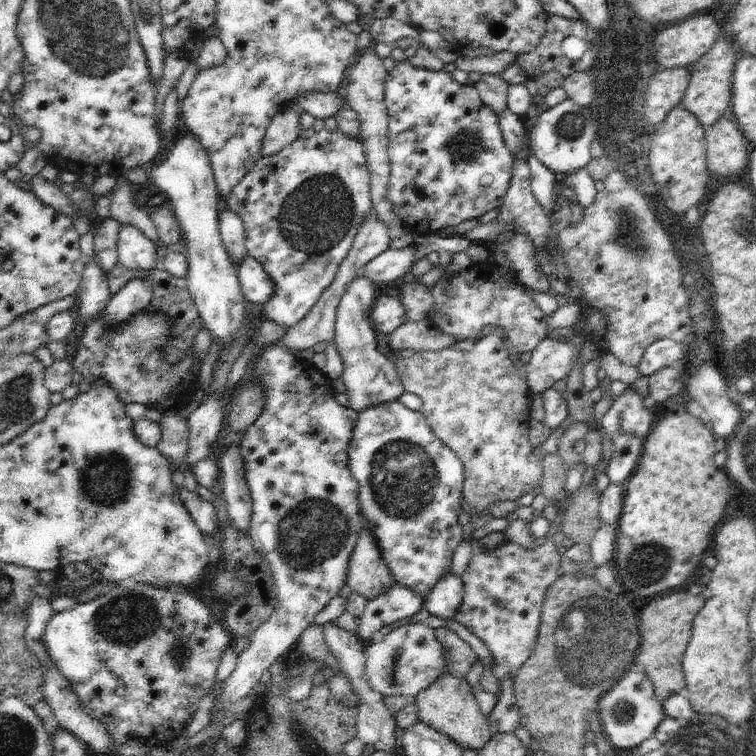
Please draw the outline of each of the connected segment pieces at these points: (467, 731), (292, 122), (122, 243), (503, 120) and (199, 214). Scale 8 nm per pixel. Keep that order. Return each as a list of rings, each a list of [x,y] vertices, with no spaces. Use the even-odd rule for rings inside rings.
[[[449,672],[441,674],[435,682],[431,682],[427,686],[427,690],[421,690],[411,702],[417,706],[419,722],[425,722],[427,726],[435,728],[437,732],[449,736],[461,748],[471,748],[471,750],[485,748],[485,744],[493,736],[489,732],[487,718],[479,712],[473,688],[461,676],[451,676]]]
[[[285,108],[279,114],[275,114],[267,126],[263,144],[261,144],[261,158],[275,156],[285,146],[295,142],[301,136],[299,128],[299,110],[297,108]]]
[[[121,226],[117,234],[119,266],[125,270],[155,270],[161,268],[157,246],[149,242],[135,226]]]
[[[505,108],[497,116],[497,122],[499,122],[499,130],[501,130],[501,136],[503,136],[507,150],[513,154],[513,158],[525,160],[527,158],[525,144],[529,142],[529,134],[527,134],[523,118],[519,118],[517,114],[513,114],[511,110]]]
[[[185,134],[179,138],[173,148],[167,152],[167,158],[161,166],[157,166],[149,178],[153,184],[167,194],[167,198],[173,204],[173,214],[181,226],[183,232],[183,244],[187,248],[189,258],[189,270],[187,270],[187,290],[191,294],[191,300],[195,302],[195,308],[199,310],[199,318],[203,322],[203,328],[207,328],[207,334],[213,340],[221,342],[219,354],[215,364],[221,360],[221,354],[225,348],[233,342],[233,336],[239,332],[239,328],[249,326],[249,322],[243,322],[245,314],[245,296],[241,292],[241,284],[237,278],[237,268],[231,264],[229,254],[223,248],[221,236],[219,236],[219,212],[217,204],[221,200],[219,190],[215,186],[213,170],[209,164],[209,156],[201,142],[195,138],[195,134]]]

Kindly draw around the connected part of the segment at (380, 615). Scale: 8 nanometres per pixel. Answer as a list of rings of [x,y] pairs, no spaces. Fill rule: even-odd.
[[[393,584],[387,592],[365,604],[355,634],[361,640],[365,640],[383,626],[389,626],[391,622],[397,624],[401,622],[401,618],[413,616],[415,612],[421,610],[421,604],[423,604],[423,596],[419,596],[415,590],[405,588],[401,584]]]

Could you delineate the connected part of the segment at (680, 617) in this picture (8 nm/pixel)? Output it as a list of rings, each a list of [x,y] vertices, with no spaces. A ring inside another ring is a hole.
[[[673,592],[661,598],[653,598],[641,608],[639,646],[637,646],[637,654],[633,656],[633,664],[639,666],[643,674],[651,680],[655,688],[655,698],[661,704],[665,704],[667,698],[679,694],[679,690],[687,686],[681,664],[691,638],[691,622],[703,604],[705,604],[703,594],[693,596],[687,592]]]

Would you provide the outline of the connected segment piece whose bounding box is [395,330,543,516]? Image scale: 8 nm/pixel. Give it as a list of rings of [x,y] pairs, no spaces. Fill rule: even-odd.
[[[487,330],[485,334],[481,334],[477,338],[477,344],[473,350],[469,352],[459,352],[459,350],[453,350],[453,348],[443,348],[439,352],[415,352],[411,358],[403,358],[399,360],[397,364],[397,374],[399,374],[399,382],[401,386],[405,388],[405,392],[413,392],[421,398],[421,414],[427,418],[429,422],[429,428],[433,430],[435,438],[439,438],[445,446],[449,446],[457,458],[461,460],[463,464],[463,474],[465,474],[465,480],[463,480],[463,498],[465,502],[469,504],[469,508],[473,512],[477,512],[479,516],[481,514],[487,514],[485,508],[491,504],[491,502],[499,502],[499,500],[517,500],[521,494],[527,494],[533,490],[535,484],[541,484],[541,478],[543,478],[543,462],[541,458],[535,458],[533,456],[533,446],[529,444],[529,436],[527,436],[527,428],[529,428],[529,400],[531,400],[531,392],[527,390],[527,380],[523,376],[523,372],[515,372],[515,364],[509,362],[507,358],[507,348],[503,348],[503,340],[501,336],[497,336],[495,330]]]

